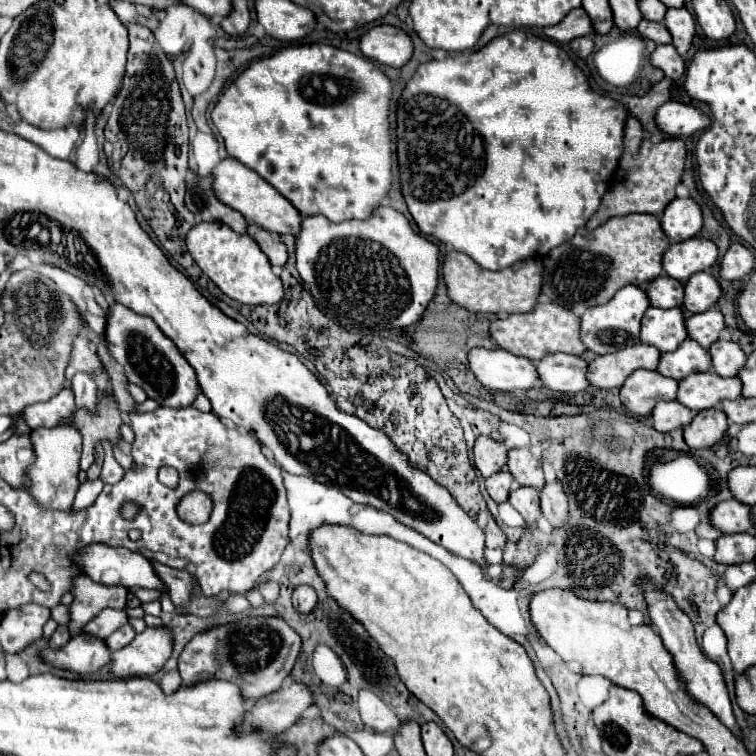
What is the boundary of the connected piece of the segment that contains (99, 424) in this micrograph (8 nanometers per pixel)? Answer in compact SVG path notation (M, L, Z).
M102 397L100 403L98 403L98 413L92 415L88 413L86 409L76 409L76 415L72 415L72 427L78 429L80 423L86 423L86 437L84 439L84 451L82 451L80 460L80 469L88 471L94 461L94 445L100 441L100 439L110 439L112 445L114 445L114 457L116 461L128 471L130 465L132 465L132 459L128 455L124 455L122 451L118 451L116 447L116 441L118 441L118 435L120 435L120 423L122 423L122 417L120 417L120 411L110 397Z

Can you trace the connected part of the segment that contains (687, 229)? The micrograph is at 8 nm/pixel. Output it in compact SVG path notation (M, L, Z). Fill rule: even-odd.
M674 199L660 217L664 233L672 243L692 239L702 229L702 209L694 199Z

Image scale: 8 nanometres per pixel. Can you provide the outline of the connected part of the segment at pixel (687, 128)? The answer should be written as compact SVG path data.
M668 101L656 111L656 123L668 135L682 137L682 135L692 135L700 129L706 129L710 123L710 117L694 105Z

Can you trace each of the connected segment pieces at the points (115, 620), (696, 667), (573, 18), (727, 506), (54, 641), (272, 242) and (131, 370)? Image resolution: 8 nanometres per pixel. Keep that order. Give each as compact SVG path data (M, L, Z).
M104 609L100 615L96 615L88 625L84 625L84 633L92 633L100 639L106 639L112 635L116 629L120 629L124 623L128 623L128 613L116 611L116 609Z
M644 581L642 583L644 587L644 595L646 595L646 603L648 603L648 613L650 613L650 619L652 619L652 625L654 629L658 631L658 635L662 637L664 641L664 647L670 651L672 659L674 659L674 667L676 667L676 673L678 673L678 679L682 681L686 693L690 695L692 701L700 703L702 707L708 707L736 737L744 737L742 735L742 729L732 713L732 705L730 705L730 697L728 697L728 689L726 689L726 683L724 683L724 677L722 677L722 671L720 667L710 661L698 647L696 643L696 637L694 637L694 627L690 623L690 619L676 607L674 599L662 591L658 591L652 583Z
M582 7L572 9L558 25L544 29L544 33L560 43L568 43L582 35L596 35L596 31L592 31L592 21L588 19L588 13Z
M728 499L718 503L716 507L710 509L710 523L716 527L720 533L744 533L752 531L752 521L750 521L750 507L736 501Z
M58 625L58 629L54 631L54 635L52 635L52 639L50 639L50 645L52 645L52 647L62 647L62 645L68 643L68 639L70 639L68 627L66 627L66 625Z
M248 223L248 231L246 231L260 247L262 251L268 255L270 263L272 265L284 265L286 263L286 245L280 241L280 237L264 231L262 227L254 225L254 223Z
M114 303L110 307L108 325L106 325L106 341L112 357L124 367L126 377L140 385L146 395L162 407L184 409L190 407L198 397L198 381L194 369L188 365L184 355L176 349L176 345L158 329L158 325L144 315L134 313L132 309Z

